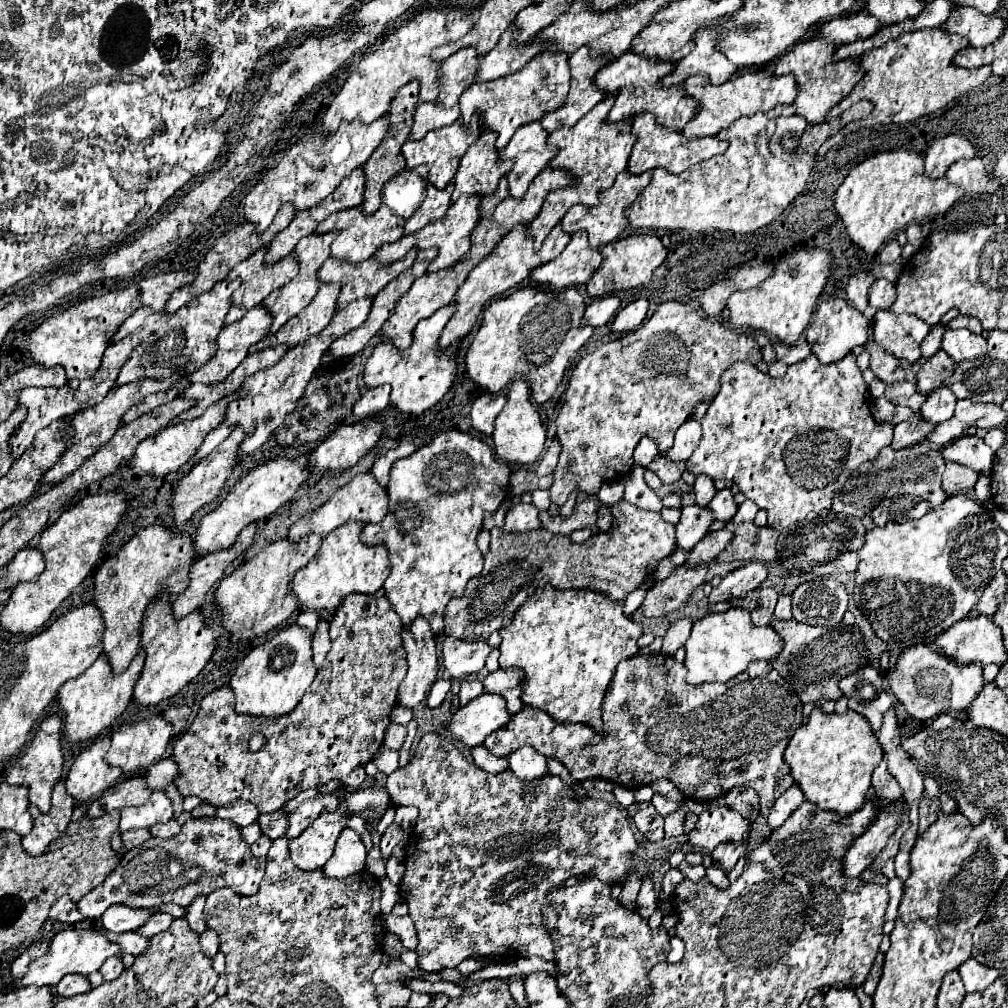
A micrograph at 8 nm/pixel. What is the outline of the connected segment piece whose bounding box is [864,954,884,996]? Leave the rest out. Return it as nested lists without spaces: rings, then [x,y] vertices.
[[[878,954],[876,960],[874,960],[874,966],[872,966],[872,970],[870,970],[870,974],[868,974],[866,982],[864,982],[864,992],[866,992],[868,996],[874,994],[876,986],[878,986],[878,982],[880,982],[880,976],[882,976],[882,960],[884,960],[884,954]]]

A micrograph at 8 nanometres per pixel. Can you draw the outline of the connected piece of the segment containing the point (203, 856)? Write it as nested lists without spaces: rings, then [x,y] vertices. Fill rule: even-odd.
[[[190,818],[178,836],[170,840],[150,838],[142,846],[128,850],[106,882],[78,902],[78,910],[86,918],[100,918],[108,906],[128,904],[134,896],[142,896],[144,890],[156,888],[170,876],[172,902],[182,908],[190,906],[196,896],[208,896],[216,888],[232,888],[242,896],[252,896],[259,889],[265,866],[266,860],[252,856],[250,846],[240,836],[240,828],[230,820]]]

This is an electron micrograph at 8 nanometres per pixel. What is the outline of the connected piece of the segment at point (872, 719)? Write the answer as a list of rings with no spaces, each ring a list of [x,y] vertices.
[[[862,666],[854,674],[848,674],[838,682],[840,690],[848,698],[848,708],[866,716],[874,730],[880,730],[884,712],[892,700],[882,684],[882,676],[872,666]]]

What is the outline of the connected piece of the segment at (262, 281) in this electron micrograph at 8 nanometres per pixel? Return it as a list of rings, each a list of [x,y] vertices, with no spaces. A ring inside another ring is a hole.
[[[266,246],[256,250],[248,260],[234,266],[228,278],[242,278],[240,288],[232,296],[232,308],[226,316],[226,324],[242,318],[252,306],[260,304],[272,290],[288,284],[298,274],[298,260],[294,256],[282,258],[276,264],[264,264]]]

